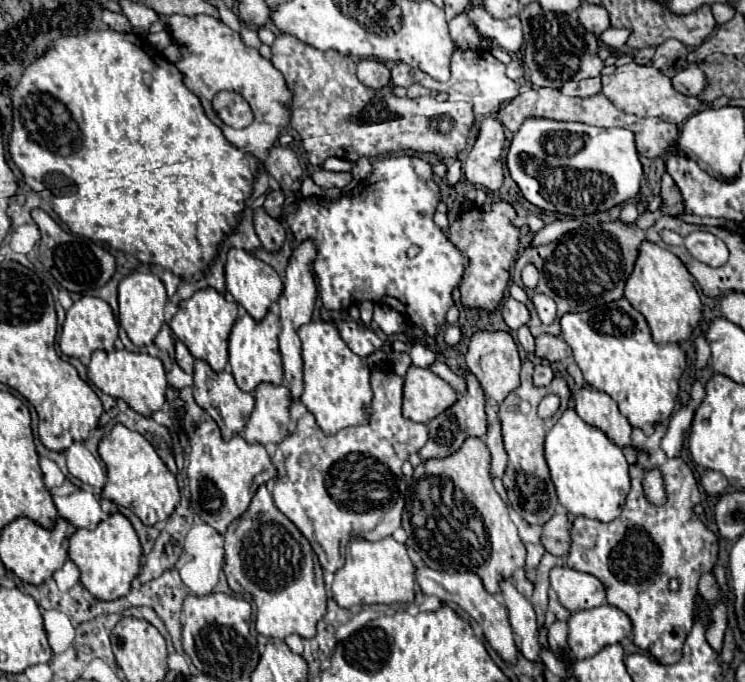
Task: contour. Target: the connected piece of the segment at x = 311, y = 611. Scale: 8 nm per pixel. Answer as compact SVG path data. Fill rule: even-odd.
M266 485L256 491L248 511L228 527L224 539L224 573L228 585L236 593L252 595L256 603L258 633L274 639L284 639L292 633L314 637L316 623L326 613L323 570L306 537L278 511Z

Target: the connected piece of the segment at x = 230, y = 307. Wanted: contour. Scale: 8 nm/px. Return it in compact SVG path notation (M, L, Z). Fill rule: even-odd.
M214 289L196 291L190 299L180 301L176 315L170 319L170 329L188 347L194 359L206 361L214 373L220 373L228 365L228 337L238 319L238 305L228 301Z

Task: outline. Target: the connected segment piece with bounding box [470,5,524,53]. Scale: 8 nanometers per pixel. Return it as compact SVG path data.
M474 5L470 11L470 19L478 27L480 35L492 39L494 43L498 43L498 47L502 47L508 53L516 53L524 45L522 23L518 17L500 21L490 17L482 5Z

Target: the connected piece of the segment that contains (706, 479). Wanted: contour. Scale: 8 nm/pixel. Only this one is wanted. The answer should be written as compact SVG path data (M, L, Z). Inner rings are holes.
M706 471L702 475L700 483L706 489L706 493L710 493L710 495L720 495L728 489L728 479L724 475L720 475L720 471Z

